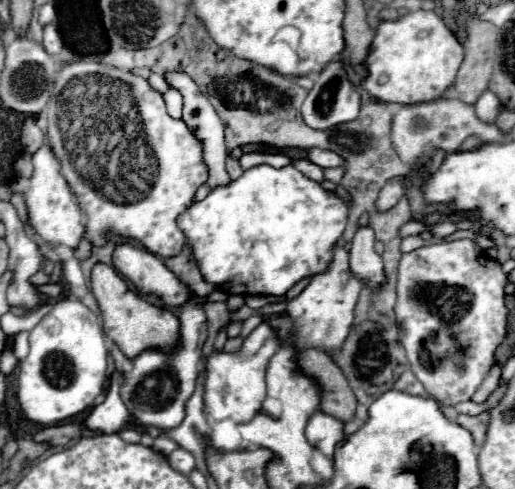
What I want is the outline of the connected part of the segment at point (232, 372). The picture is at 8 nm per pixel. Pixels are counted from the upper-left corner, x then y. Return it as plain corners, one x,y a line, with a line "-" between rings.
270,323
258,325
242,343
236,353
210,353
206,359
206,385
204,385
204,413
214,419
232,419
234,423
248,423
262,407
266,397
266,363
280,349
282,337

